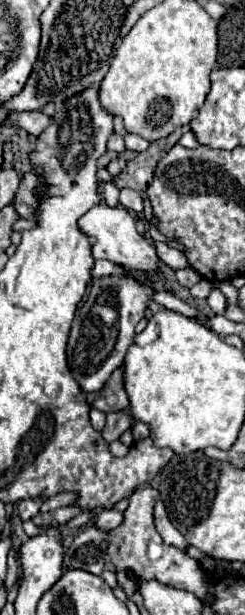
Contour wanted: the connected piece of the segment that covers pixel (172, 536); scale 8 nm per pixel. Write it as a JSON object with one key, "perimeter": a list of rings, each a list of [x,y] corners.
{"perimeter":[[[157,501],[157,505],[155,505],[155,525],[157,525],[157,531],[159,531],[159,535],[163,537],[165,543],[169,543],[177,549],[183,549],[183,551],[189,547],[185,537],[171,525],[167,511],[165,511],[165,505],[161,501]]]}

